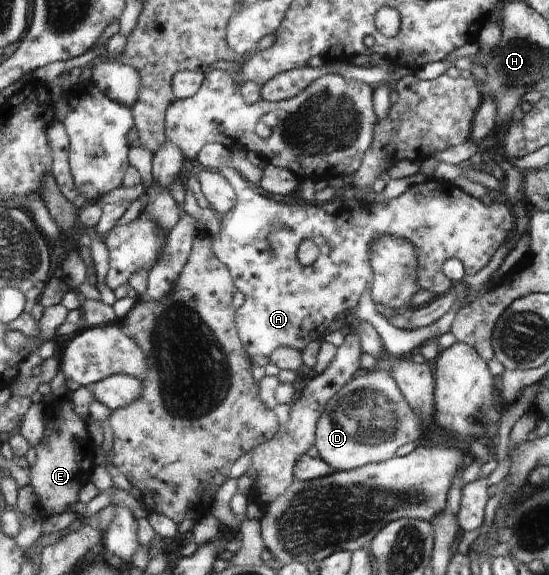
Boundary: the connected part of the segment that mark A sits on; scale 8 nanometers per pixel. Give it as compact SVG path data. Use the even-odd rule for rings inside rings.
M219 167L216 171L232 186L236 203L227 215L220 217L221 225L219 233L212 240L212 251L228 268L236 290L245 295L245 303L236 309L233 321L239 340L249 357L270 357L277 347L291 347L302 352L310 341L322 341L337 315L355 308L361 293L365 289L371 289L371 247L379 235L395 235L413 243L419 263L419 267L416 267L417 285L419 289L431 291L433 298L436 298L450 292L455 285L442 271L442 265L447 260L458 259L465 267L465 274L473 276L487 266L516 229L515 215L501 201L484 205L480 199L467 195L454 182L446 183L433 176L414 180L409 189L395 199L375 203L375 215L367 205L330 215L316 203L281 203L259 195L233 167ZM305 240L313 241L319 247L317 261L307 266L301 265L297 260L298 246Z

